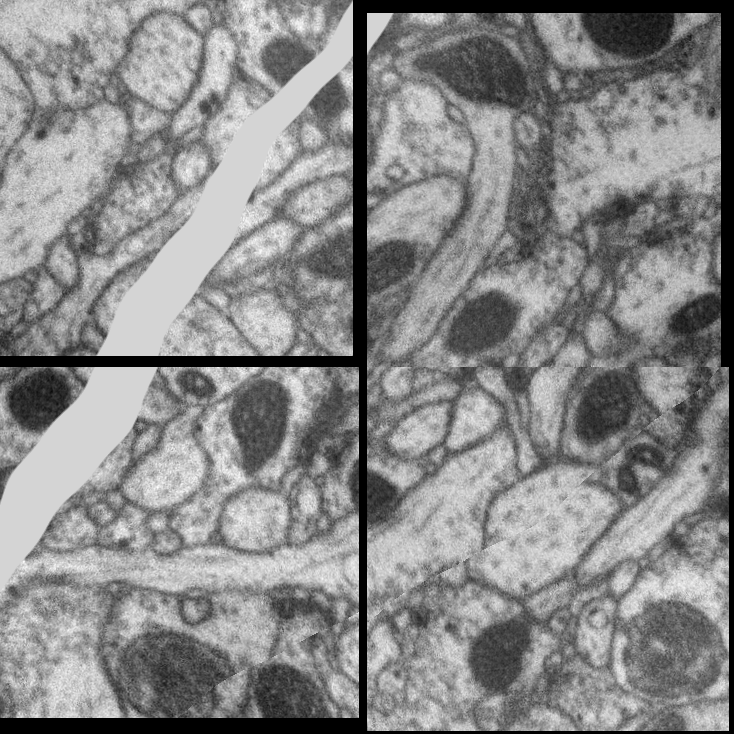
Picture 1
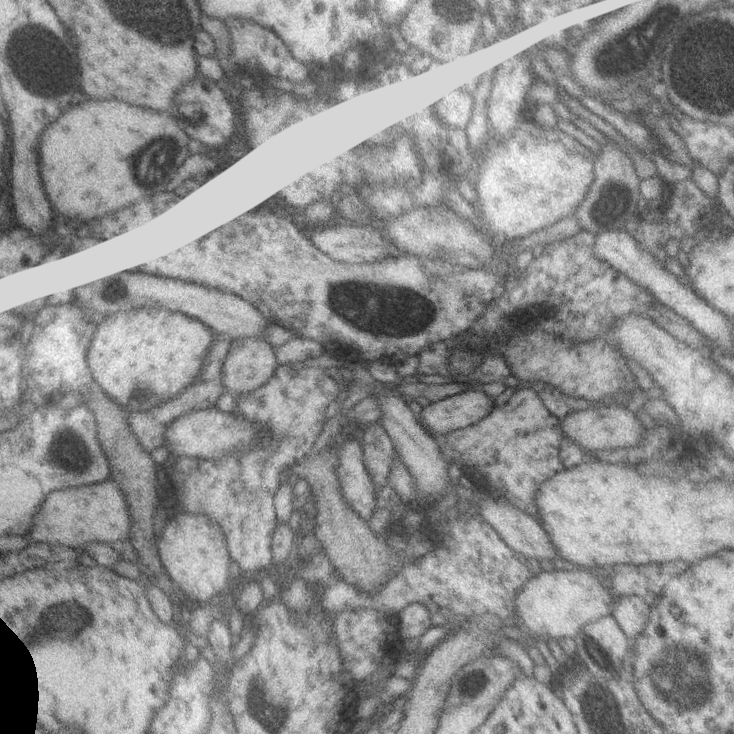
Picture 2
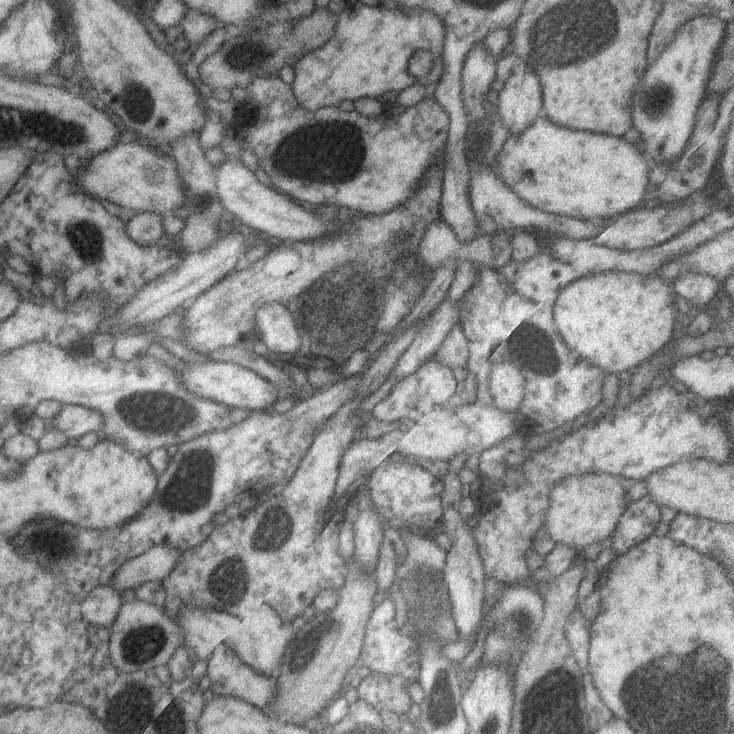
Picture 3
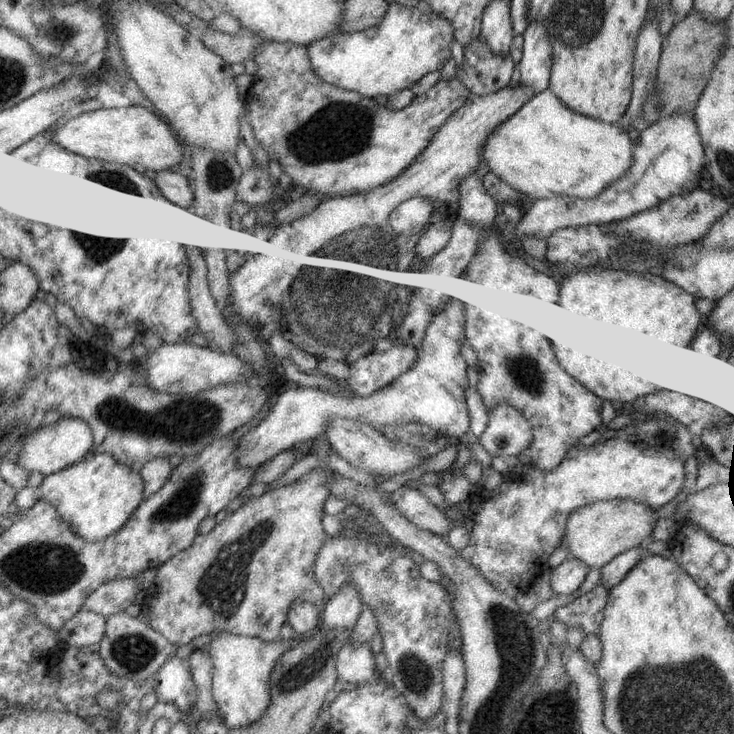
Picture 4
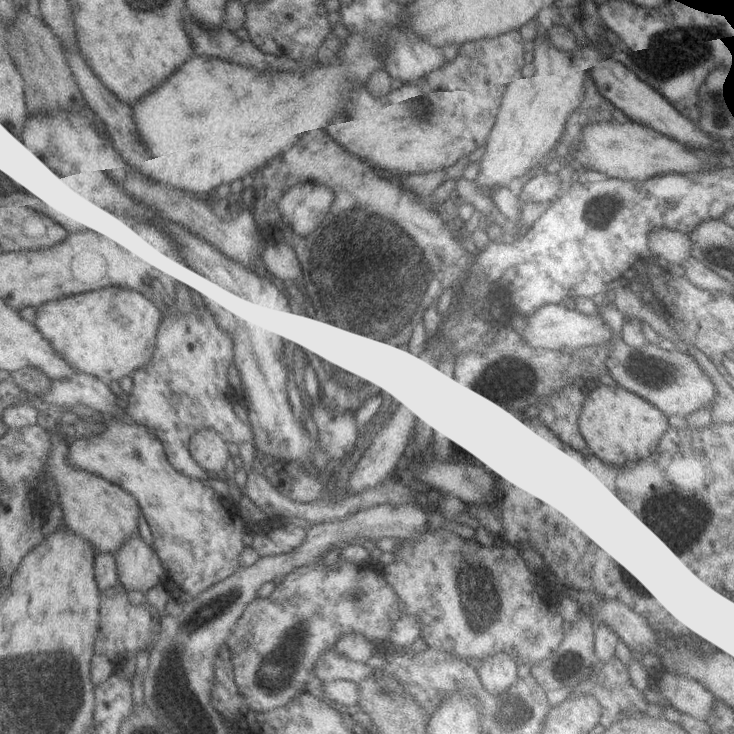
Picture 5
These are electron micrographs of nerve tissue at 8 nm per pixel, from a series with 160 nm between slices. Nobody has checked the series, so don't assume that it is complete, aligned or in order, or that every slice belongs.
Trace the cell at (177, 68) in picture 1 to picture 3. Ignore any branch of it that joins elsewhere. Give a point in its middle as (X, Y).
(585, 30)

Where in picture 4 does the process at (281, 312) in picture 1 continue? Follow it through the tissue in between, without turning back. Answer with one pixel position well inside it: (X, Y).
(509, 432)

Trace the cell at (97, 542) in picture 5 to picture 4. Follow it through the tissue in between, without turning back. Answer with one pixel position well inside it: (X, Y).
(596, 533)

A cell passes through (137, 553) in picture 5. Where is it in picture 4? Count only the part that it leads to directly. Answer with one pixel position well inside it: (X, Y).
(567, 576)

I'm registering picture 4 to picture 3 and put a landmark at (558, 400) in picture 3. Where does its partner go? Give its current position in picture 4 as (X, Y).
(556, 433)

